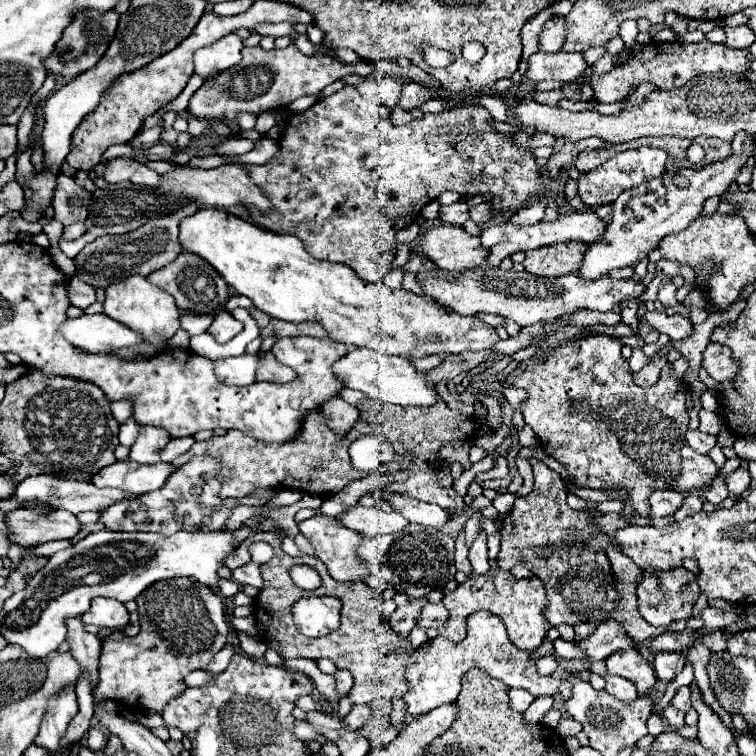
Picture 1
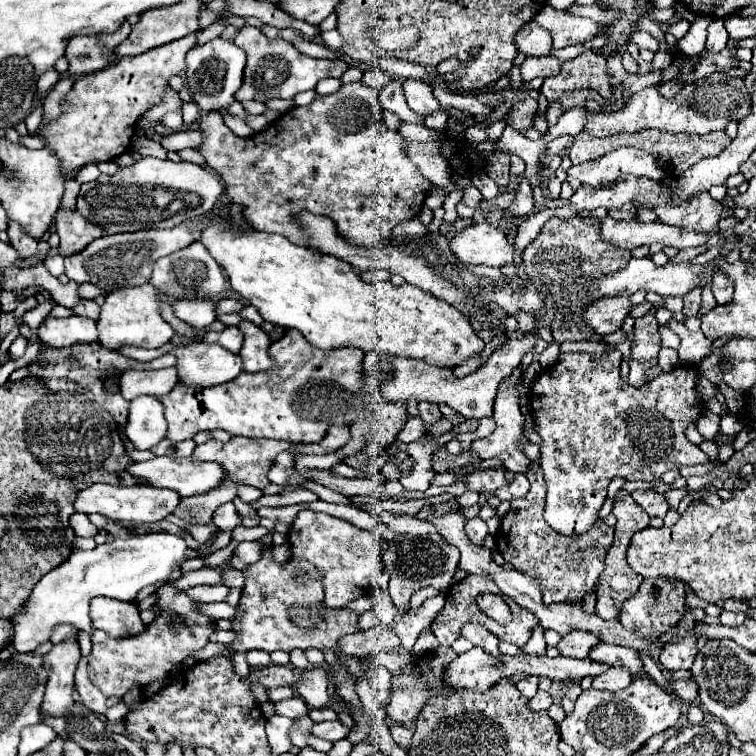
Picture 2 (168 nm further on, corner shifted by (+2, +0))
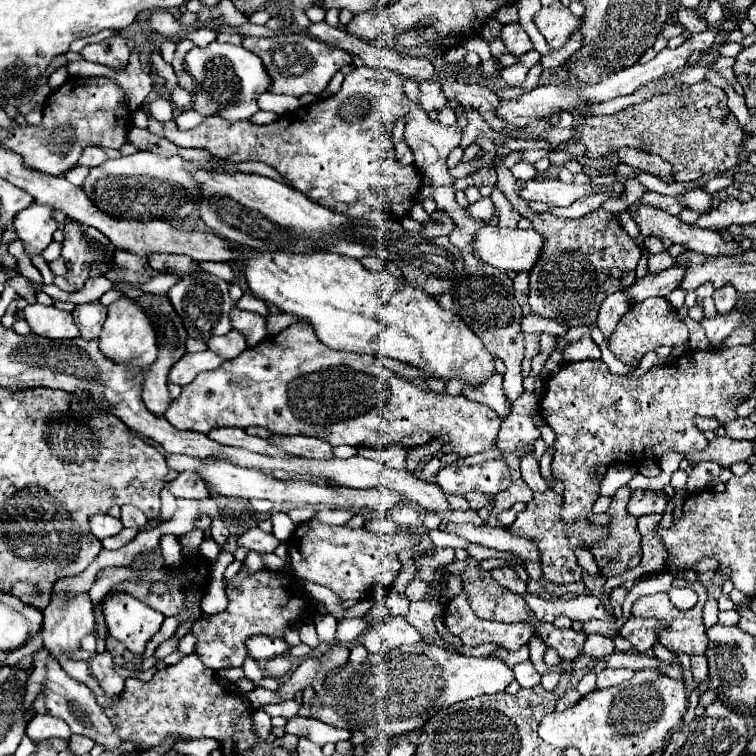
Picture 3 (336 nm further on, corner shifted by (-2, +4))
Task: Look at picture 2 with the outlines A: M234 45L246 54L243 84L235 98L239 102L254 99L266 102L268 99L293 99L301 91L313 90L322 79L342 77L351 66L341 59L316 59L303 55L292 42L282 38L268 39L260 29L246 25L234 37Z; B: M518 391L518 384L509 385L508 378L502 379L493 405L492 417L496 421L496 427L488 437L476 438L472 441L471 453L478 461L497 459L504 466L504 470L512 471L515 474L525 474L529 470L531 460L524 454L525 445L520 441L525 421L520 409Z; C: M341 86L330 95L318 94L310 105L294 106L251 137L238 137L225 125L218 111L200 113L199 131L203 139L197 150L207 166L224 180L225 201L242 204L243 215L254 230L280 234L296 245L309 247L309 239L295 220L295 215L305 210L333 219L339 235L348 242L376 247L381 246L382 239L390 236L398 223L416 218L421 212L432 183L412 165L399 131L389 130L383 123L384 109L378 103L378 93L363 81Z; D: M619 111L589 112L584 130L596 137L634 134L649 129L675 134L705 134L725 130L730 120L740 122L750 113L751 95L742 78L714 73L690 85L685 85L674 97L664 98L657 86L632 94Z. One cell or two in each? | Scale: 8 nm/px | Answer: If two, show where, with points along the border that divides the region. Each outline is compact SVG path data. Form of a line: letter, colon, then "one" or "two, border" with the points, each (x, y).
A: one
B: one
C: one
D: one

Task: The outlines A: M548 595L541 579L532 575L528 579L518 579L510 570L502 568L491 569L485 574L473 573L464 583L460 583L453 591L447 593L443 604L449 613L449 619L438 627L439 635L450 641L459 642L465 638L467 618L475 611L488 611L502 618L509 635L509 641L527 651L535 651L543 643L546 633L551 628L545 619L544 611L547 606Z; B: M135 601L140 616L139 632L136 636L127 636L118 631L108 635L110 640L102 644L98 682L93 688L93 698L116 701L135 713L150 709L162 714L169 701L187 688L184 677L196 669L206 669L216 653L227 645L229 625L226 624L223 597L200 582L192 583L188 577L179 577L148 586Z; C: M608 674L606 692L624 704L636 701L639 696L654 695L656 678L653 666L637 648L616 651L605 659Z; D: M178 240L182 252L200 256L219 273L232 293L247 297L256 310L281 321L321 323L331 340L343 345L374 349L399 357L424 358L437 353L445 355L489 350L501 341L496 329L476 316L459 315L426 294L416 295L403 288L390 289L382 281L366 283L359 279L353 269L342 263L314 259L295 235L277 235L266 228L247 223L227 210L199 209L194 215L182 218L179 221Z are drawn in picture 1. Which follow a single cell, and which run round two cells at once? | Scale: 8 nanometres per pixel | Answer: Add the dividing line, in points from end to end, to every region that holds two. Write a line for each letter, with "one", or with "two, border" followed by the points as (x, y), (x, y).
A: one
B: one
C: two, border (608, 674), (611, 673), (627, 678), (639, 695)
D: one

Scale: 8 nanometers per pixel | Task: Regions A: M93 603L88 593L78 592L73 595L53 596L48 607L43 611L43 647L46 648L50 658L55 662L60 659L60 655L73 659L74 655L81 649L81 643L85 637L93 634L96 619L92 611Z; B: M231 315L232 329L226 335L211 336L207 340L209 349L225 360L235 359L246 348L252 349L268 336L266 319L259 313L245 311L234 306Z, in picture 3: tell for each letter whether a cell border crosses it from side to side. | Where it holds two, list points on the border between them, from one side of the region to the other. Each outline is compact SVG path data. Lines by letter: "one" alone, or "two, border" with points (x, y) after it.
A: one
B: two, border (232, 328), (235, 328), (244, 337), (247, 347)

